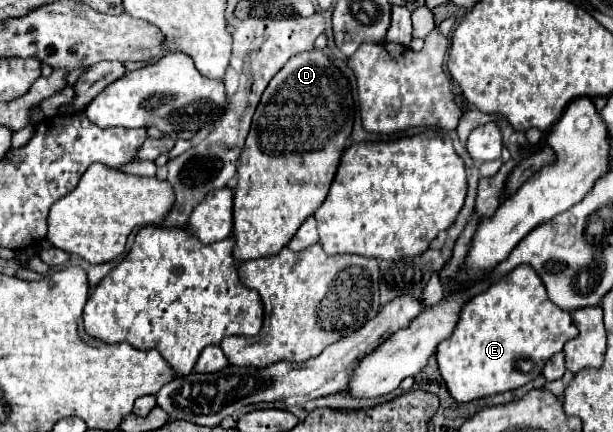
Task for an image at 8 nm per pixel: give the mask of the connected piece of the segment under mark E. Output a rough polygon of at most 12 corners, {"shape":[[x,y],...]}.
{"shape":[[519,266],[435,356],[465,404],[531,382],[575,336]]}

